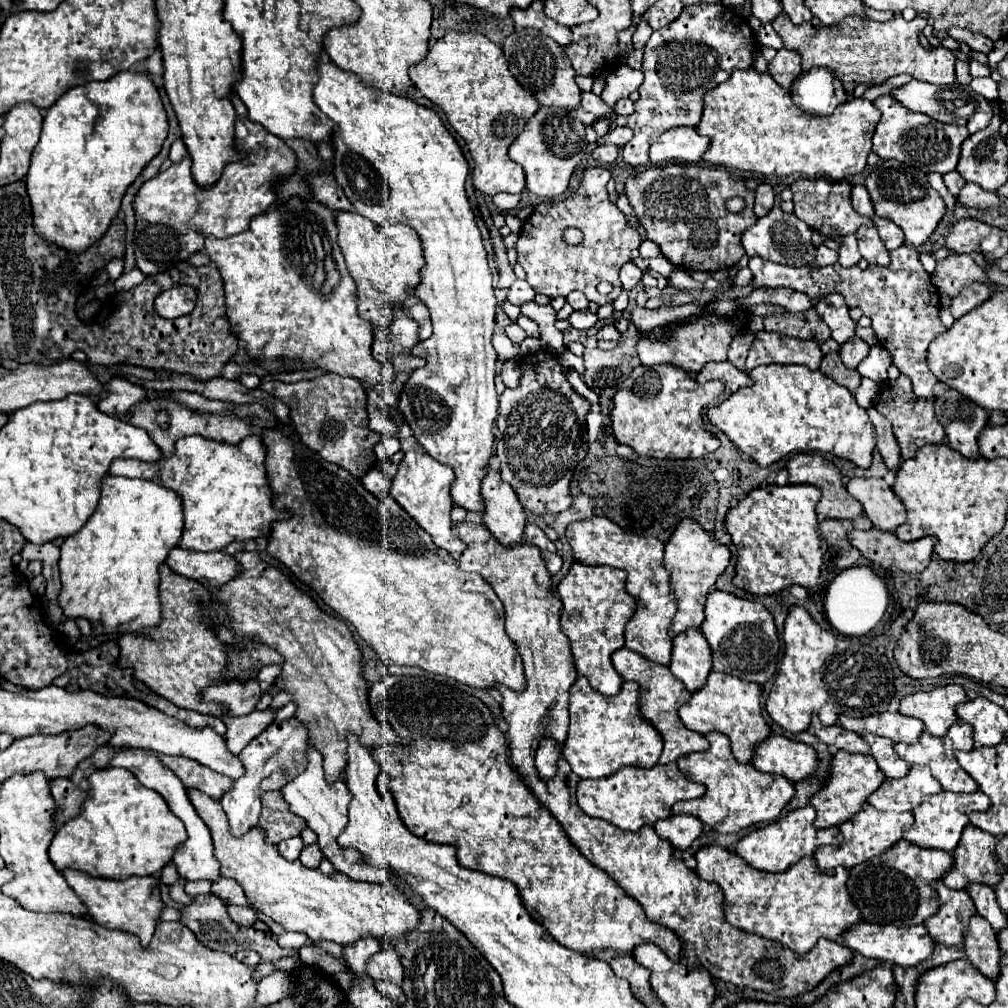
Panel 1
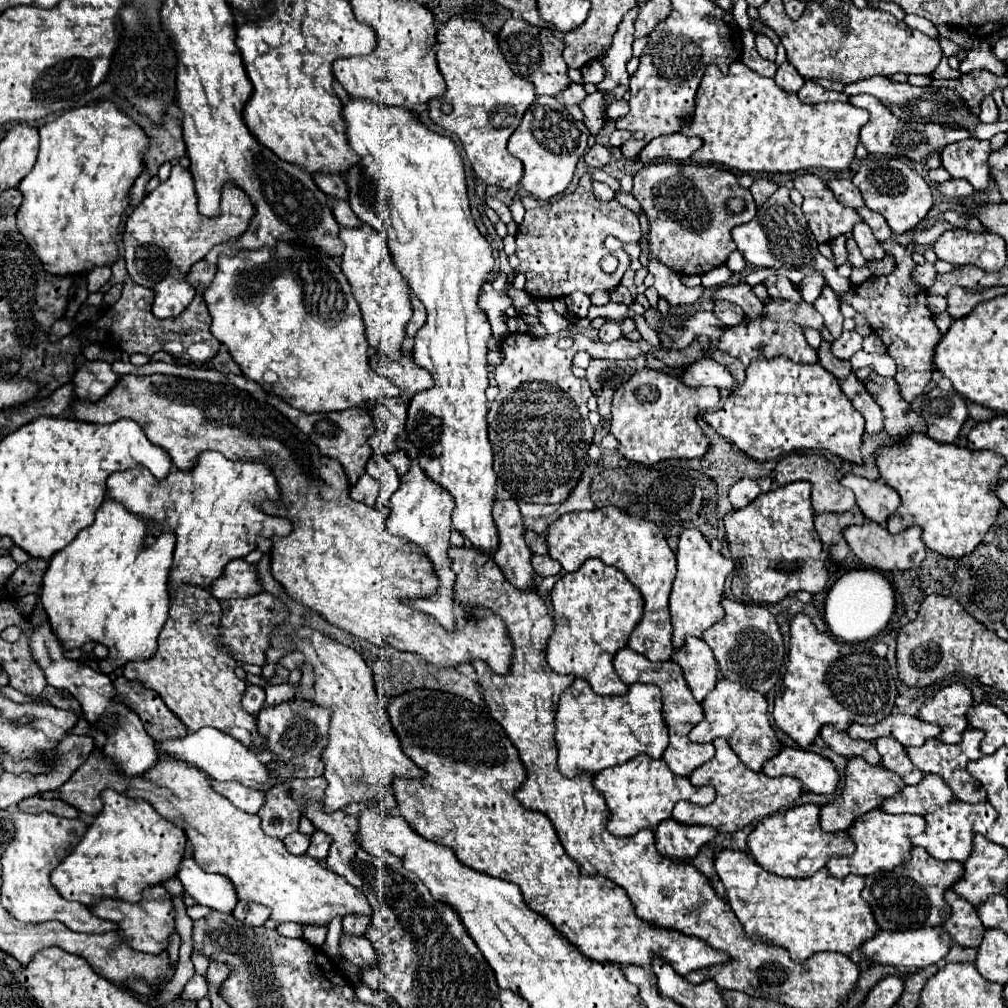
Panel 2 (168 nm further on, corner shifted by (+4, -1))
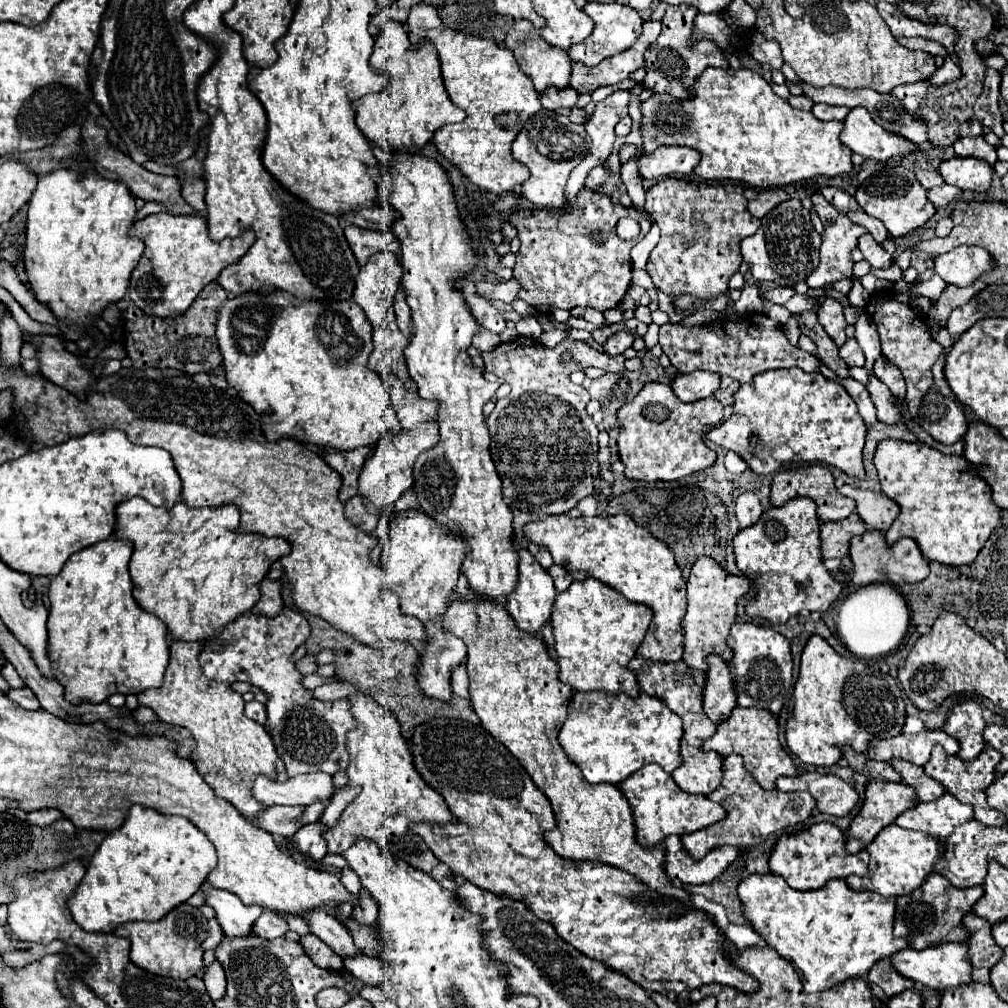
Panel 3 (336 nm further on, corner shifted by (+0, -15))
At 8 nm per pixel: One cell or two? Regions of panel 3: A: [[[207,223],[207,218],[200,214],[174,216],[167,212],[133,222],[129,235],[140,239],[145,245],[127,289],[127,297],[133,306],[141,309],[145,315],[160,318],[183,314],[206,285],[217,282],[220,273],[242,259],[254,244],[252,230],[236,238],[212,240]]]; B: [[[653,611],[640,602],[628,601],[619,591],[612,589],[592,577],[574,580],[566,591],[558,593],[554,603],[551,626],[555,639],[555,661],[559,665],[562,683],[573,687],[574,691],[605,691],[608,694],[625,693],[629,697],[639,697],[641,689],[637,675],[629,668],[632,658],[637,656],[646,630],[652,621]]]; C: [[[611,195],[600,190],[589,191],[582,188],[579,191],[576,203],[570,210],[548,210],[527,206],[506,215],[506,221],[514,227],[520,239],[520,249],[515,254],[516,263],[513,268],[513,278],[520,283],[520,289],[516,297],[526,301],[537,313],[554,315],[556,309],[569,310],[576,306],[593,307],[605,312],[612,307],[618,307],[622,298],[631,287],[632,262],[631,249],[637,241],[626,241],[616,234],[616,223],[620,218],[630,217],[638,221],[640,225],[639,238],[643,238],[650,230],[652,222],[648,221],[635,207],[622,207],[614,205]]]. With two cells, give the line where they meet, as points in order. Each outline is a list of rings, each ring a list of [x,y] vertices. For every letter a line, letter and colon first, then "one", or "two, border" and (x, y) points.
A: one
B: one
C: one

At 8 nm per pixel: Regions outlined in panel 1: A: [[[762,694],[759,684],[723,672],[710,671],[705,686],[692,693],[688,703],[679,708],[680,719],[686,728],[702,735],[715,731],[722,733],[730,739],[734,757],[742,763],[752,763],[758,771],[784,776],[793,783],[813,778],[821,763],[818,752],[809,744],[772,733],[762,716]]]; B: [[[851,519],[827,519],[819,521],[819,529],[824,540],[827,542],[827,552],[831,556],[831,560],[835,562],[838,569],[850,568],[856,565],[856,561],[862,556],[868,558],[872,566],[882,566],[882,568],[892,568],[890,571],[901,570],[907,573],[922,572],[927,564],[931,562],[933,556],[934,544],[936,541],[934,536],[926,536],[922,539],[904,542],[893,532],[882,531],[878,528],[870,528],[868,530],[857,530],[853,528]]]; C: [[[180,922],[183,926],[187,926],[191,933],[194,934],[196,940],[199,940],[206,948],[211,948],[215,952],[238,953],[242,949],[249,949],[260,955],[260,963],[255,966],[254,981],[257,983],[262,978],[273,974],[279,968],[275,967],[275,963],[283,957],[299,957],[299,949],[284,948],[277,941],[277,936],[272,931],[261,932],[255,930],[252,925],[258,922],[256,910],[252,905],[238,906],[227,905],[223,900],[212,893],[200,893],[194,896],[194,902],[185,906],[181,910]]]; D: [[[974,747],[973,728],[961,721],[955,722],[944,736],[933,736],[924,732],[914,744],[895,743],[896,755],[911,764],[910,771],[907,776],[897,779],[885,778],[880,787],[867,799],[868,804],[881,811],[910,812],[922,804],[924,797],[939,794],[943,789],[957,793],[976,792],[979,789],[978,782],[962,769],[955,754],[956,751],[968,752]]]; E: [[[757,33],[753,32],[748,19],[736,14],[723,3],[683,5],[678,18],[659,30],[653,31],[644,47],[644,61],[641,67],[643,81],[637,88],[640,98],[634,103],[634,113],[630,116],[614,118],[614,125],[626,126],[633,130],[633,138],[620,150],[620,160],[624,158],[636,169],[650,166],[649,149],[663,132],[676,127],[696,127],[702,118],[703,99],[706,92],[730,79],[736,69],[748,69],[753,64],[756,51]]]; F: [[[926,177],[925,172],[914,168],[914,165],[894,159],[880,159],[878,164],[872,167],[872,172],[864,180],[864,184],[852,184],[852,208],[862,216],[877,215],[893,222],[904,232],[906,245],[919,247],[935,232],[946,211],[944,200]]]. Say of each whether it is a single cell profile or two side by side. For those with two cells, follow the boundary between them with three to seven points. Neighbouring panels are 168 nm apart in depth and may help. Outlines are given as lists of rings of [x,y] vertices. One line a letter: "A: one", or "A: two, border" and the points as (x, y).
A: two, border (772, 734), (755, 747), (751, 762)
B: two, border (853, 529), (846, 536), (861, 554)
C: two, border (228, 906), (226, 911), (233, 921), (240, 925), (251, 927)
D: two, border (911, 765), (926, 764), (930, 768), (931, 775), (942, 789)
E: one
F: two, border (864, 184), (870, 199), (875, 214)

